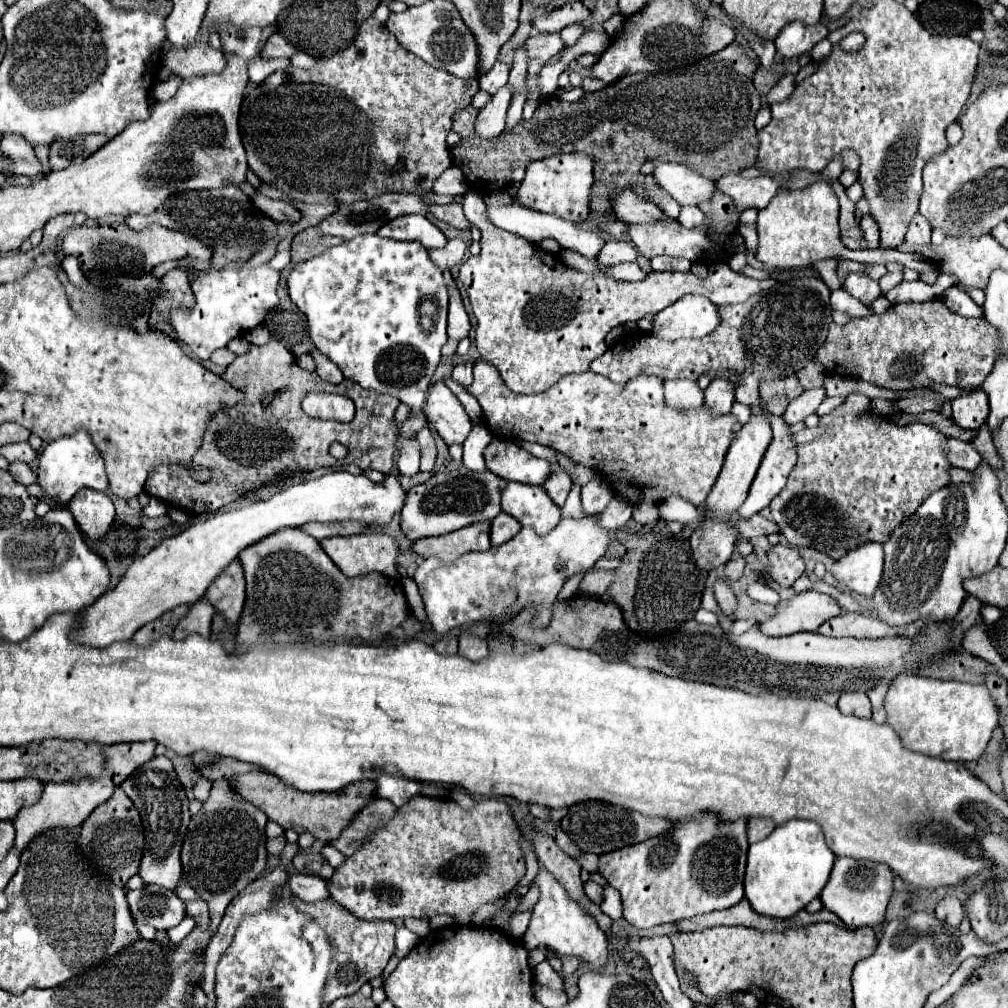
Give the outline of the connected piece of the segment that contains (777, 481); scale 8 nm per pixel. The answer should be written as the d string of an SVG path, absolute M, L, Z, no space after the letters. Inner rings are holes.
M768 417L770 425L772 425L772 441L762 457L762 463L760 463L760 469L756 471L756 477L752 481L752 487L748 491L748 499L744 501L744 505L738 509L738 513L734 513L734 517L752 517L756 515L758 511L762 511L764 507L770 505L770 501L780 493L780 489L786 485L786 479L788 479L788 473L792 471L792 467L796 465L796 443L792 439L792 433L790 433L790 427L788 423L784 423L782 417Z

